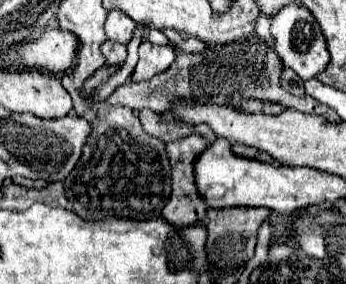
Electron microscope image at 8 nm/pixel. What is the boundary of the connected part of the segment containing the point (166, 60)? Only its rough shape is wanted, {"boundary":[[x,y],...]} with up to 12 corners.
{"boundary":[[139,45],[133,81],[147,81],[175,61],[173,45]]}

